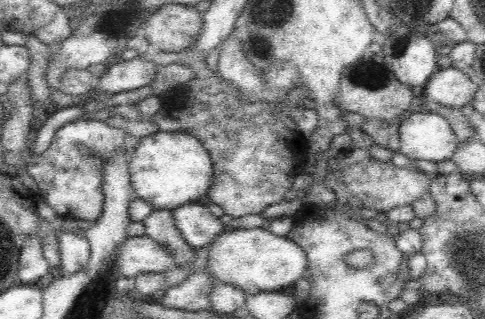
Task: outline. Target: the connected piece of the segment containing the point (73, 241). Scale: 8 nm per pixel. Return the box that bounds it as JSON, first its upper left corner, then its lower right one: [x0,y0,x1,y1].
[59,226,91,274]

